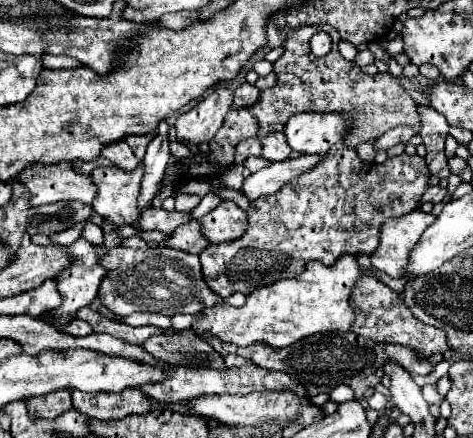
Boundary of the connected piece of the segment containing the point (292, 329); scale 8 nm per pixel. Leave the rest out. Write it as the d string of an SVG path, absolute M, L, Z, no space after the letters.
M355 254L341 256L333 266L325 266L321 262L309 262L303 274L279 280L265 288L257 288L253 294L247 296L243 308L233 308L229 304L205 308L203 320L195 322L193 330L197 332L207 330L213 336L219 336L221 340L237 346L267 342L273 348L291 346L297 340L319 332L329 332L329 330L349 332L357 316L357 308L351 304L351 292L361 276L363 276L361 266Z

